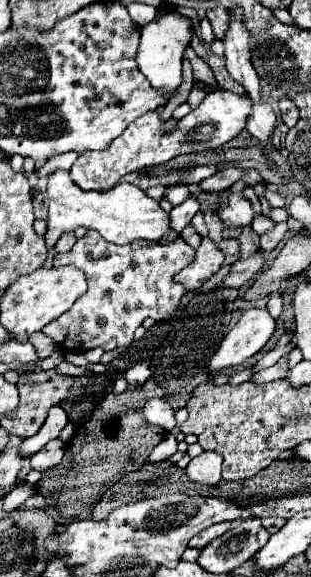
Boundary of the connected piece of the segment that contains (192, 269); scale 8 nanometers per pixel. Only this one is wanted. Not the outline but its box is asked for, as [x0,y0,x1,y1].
[173,237,223,291]

